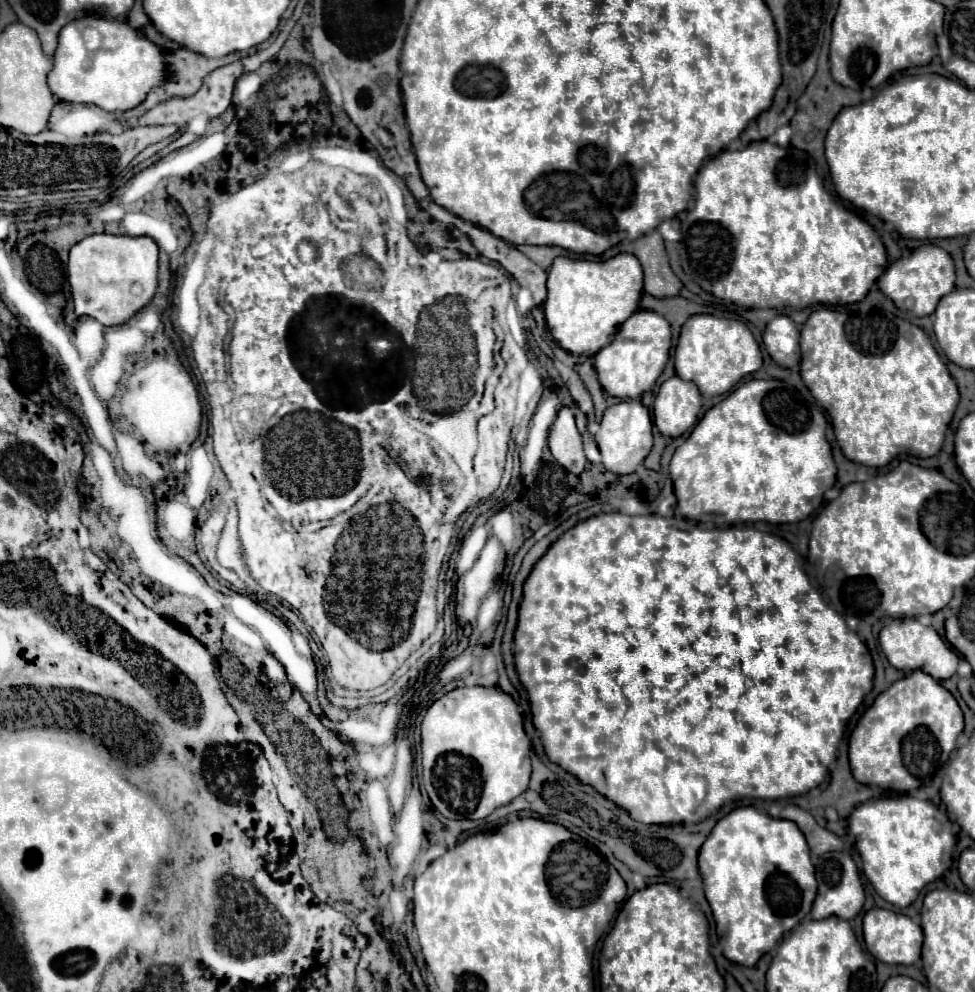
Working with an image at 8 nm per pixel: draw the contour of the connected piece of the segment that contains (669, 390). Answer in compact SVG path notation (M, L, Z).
M678 375L666 379L660 385L654 401L654 425L664 437L680 437L682 433L694 427L694 423L698 421L698 411L702 407L702 397L700 397L700 391L696 389L698 387L692 381L684 381Z

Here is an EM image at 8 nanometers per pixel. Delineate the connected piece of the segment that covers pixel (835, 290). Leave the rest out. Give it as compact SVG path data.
M754 141L742 151L722 151L722 155L700 167L694 189L695 205L688 211L682 239L686 249L680 253L682 269L718 299L758 309L804 309L818 303L846 305L862 301L886 269L886 249L876 231L830 197L816 175L814 161L800 149L782 149L768 141Z

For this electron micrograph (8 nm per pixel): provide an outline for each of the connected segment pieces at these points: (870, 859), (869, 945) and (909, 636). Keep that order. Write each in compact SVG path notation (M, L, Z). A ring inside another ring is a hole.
M898 795L898 797L888 797L888 799L870 799L852 811L848 829L856 839L856 849L862 857L864 875L874 885L878 895L896 907L908 907L910 903L914 903L918 893L924 889L924 885L938 879L952 863L952 849L956 845L956 837L952 833L952 823L930 801L920 801L910 795Z
M874 907L864 915L864 943L866 949L884 963L890 965L912 965L920 961L920 949L922 949L922 929L916 925L910 917L902 913L894 913L890 909Z
M894 619L890 625L886 625L880 631L878 641L880 641L880 647L882 647L884 655L888 657L890 665L900 671L922 669L936 681L950 679L956 673L958 655L940 639L940 635L932 627L920 625L918 619Z

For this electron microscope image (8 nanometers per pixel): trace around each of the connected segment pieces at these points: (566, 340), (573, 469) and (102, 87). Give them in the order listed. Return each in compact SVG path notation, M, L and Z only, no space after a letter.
M618 253L606 261L590 261L590 259L574 259L574 257L556 257L550 271L548 271L548 297L544 301L544 315L546 315L546 323L548 329L552 333L552 337L558 341L558 345L574 355L596 355L604 345L612 343L612 335L618 331L618 327L639 308L640 298L642 295L642 265L640 261L630 255L630 253Z
M562 407L558 411L558 417L550 429L550 453L552 457L570 473L578 475L582 473L584 465L586 465L586 455L582 449L582 437L576 429L574 423L574 415L570 411L570 407Z
M98 15L70 21L60 31L50 91L70 103L92 103L106 111L126 111L144 101L148 91L162 85L166 77L166 55L126 21L102 19Z

